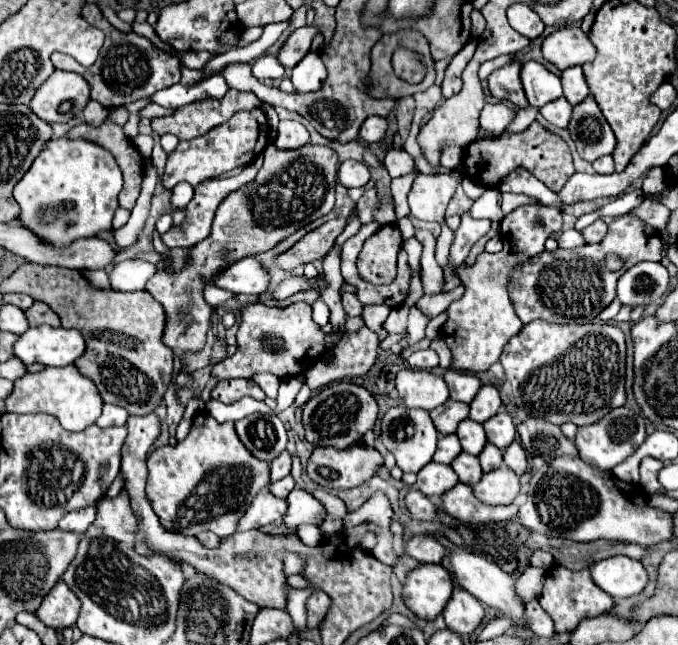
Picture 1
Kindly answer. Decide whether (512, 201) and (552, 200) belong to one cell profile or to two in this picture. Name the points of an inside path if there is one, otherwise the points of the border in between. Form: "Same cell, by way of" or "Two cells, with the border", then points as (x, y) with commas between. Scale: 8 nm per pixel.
Two cells, with the border (501, 193), (526, 194), (526, 196), (536, 198), (537, 201)

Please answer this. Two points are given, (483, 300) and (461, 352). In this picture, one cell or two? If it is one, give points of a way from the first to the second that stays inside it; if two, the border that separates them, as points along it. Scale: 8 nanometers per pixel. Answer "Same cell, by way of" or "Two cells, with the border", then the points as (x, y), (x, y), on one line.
Same cell, by way of (482, 329)

